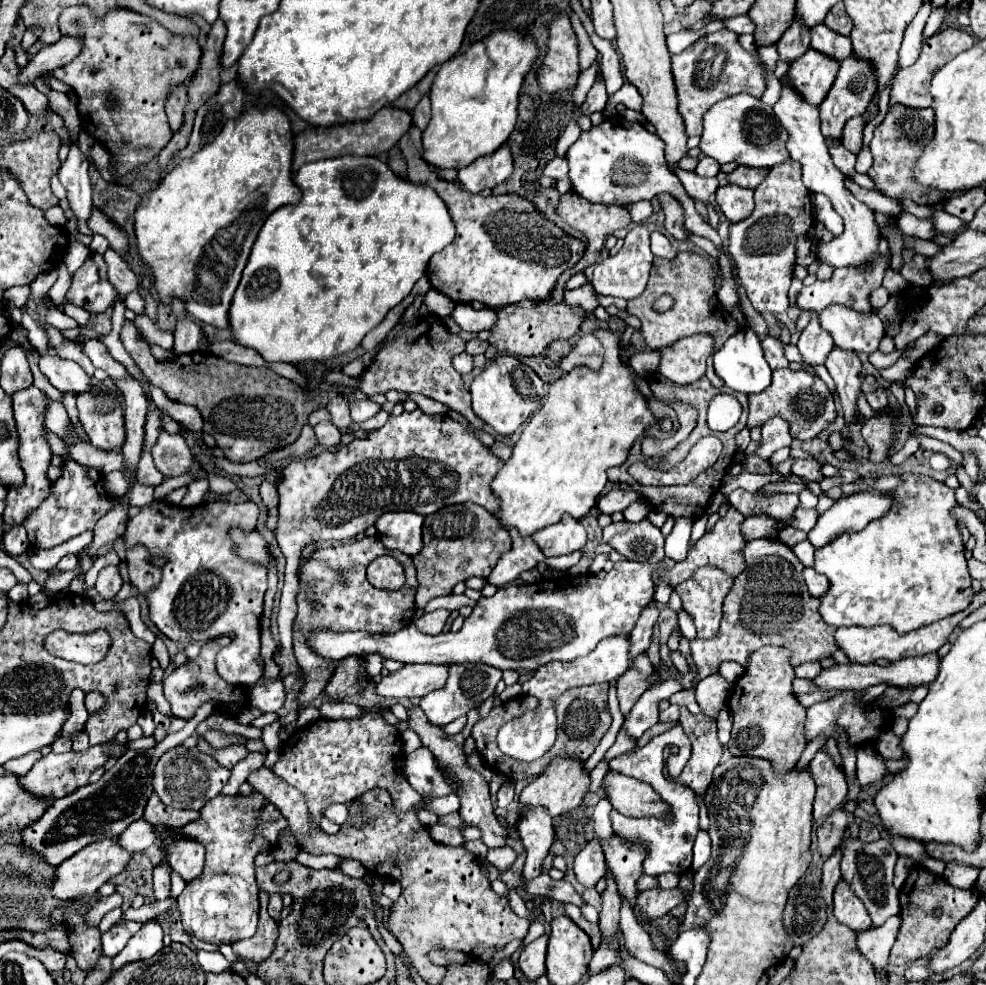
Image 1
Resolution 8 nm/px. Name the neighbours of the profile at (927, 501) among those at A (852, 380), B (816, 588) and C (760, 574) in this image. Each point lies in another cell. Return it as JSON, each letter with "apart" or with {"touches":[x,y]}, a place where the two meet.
{"A":"apart","B":{"touches":[827,579]},"C":{"touches":[823,616]}}

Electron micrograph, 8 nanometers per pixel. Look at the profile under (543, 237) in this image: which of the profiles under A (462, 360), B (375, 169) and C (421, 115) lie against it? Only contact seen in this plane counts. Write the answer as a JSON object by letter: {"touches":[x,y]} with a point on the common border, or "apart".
{"A":"apart","B":{"touches":[449,213]},"C":{"touches":[417,127]}}

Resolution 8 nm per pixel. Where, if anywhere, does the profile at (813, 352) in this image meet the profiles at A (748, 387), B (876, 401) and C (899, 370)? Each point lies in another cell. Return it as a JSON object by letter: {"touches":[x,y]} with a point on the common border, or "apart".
{"A":"apart","B":"apart","C":"apart"}

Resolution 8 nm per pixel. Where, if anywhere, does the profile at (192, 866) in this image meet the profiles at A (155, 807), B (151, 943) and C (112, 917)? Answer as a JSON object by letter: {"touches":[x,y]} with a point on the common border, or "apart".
{"A":{"touches":[162,825]},"B":"apart","C":"apart"}

